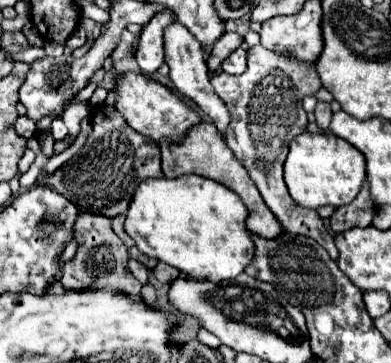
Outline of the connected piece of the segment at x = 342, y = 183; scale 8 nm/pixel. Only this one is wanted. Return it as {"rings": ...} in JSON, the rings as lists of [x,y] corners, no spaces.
{"rings":[[[304,131],[296,135],[290,143],[290,153],[284,163],[284,179],[290,197],[308,209],[318,209],[324,205],[342,207],[356,199],[362,181],[366,179],[364,155],[352,147],[348,141],[332,133],[310,133]]]}

